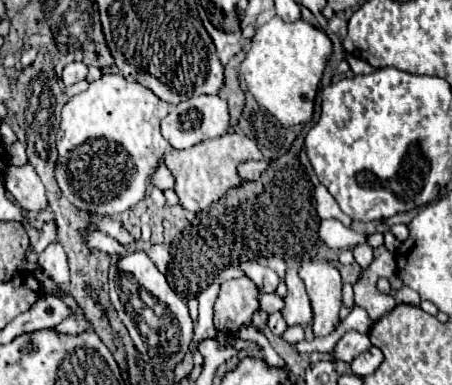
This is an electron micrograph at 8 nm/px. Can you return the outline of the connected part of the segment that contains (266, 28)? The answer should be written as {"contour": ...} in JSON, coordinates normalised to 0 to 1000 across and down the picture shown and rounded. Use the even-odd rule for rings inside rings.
{"contour":[[[602,44],[588,65],[571,70],[558,96],[558,122],[531,169],[531,190],[540,195],[549,236],[562,247],[571,273],[606,299],[628,330],[659,319],[673,325],[690,314],[704,216],[730,138],[735,106],[686,60],[673,60],[668,49],[628,60],[619,44]]]}

